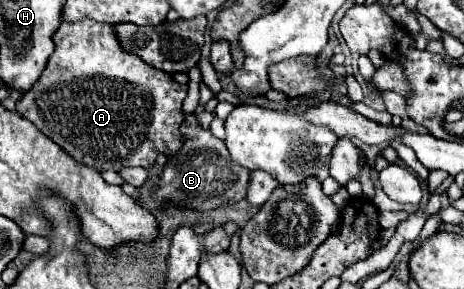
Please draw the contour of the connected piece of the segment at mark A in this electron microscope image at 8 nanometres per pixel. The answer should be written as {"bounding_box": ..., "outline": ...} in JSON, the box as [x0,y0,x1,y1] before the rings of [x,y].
{"bounding_box":[17,19,187,171],"outline":[[[61,19],[59,29],[53,33],[53,41],[55,53],[49,57],[41,79],[31,87],[31,91],[27,91],[27,95],[21,97],[21,101],[17,99],[17,113],[21,117],[29,119],[75,161],[93,169],[119,171],[135,165],[149,167],[155,163],[159,153],[173,155],[181,147],[181,101],[187,97],[187,85],[175,83],[173,75],[147,65],[141,57],[135,57],[135,53],[127,53],[115,37],[115,25],[91,19],[77,23]]]}

